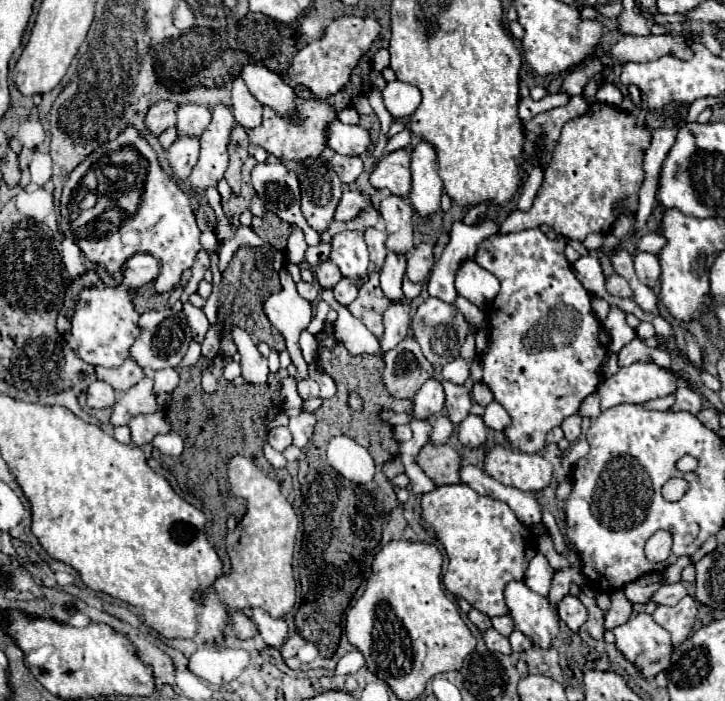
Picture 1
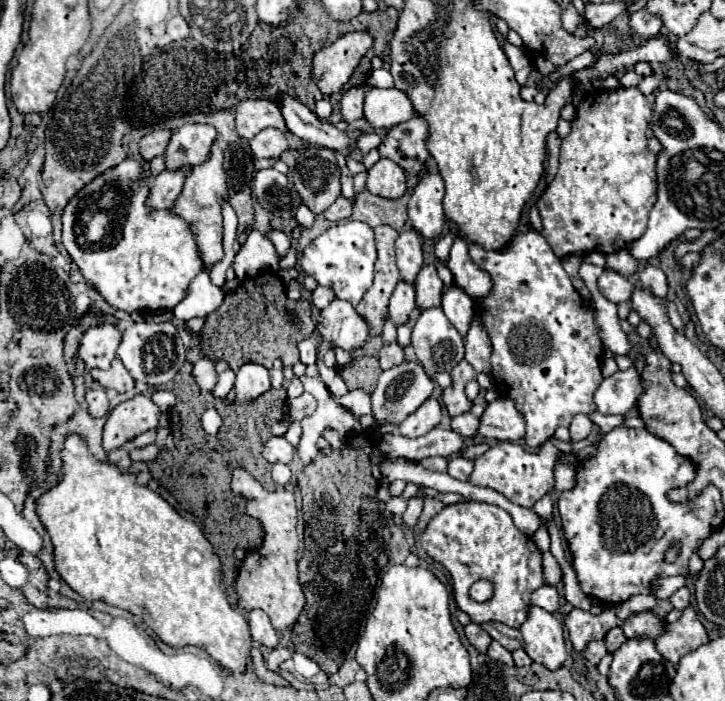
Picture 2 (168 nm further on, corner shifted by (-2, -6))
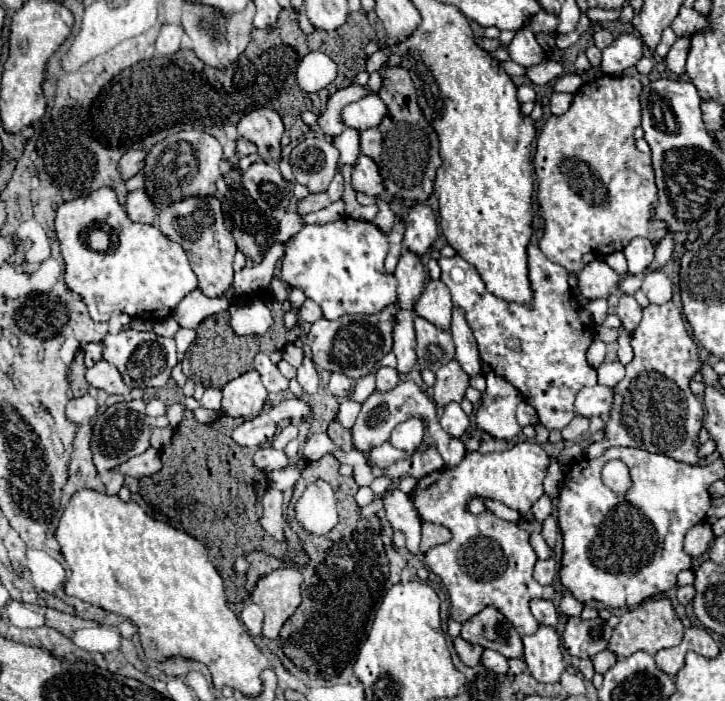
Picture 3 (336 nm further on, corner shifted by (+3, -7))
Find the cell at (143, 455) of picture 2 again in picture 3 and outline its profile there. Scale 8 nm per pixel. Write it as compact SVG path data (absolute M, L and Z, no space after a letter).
M150 448L140 456L130 458L128 462L118 466L118 472L124 476L132 476L132 478L144 478L144 476L152 476L162 468L160 464L160 452Z

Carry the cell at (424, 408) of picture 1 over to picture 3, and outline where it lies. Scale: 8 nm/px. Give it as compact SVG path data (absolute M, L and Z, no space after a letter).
M410 418L406 422L400 422L392 430L390 444L404 452L414 452L422 444L422 434L424 434L424 422L420 418Z

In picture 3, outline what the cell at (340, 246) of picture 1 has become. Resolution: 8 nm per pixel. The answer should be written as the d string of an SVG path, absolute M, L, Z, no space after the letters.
M344 216L330 224L308 224L284 242L282 280L292 288L302 290L306 298L314 300L328 320L338 320L344 314L374 314L380 312L384 306L396 304L396 278L394 274L384 272L386 254L388 238L372 222Z

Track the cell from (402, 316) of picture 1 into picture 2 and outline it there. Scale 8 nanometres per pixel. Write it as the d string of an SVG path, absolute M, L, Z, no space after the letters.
M393 341L393 343L389 343L389 345L383 345L381 351L379 351L379 361L381 361L381 367L383 367L383 369L395 367L395 365L399 365L403 359L405 359L403 347L401 347L397 341Z

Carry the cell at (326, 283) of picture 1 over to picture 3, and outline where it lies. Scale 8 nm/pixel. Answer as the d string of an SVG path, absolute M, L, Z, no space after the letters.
M306 300L306 302L302 304L302 308L300 308L300 314L298 314L298 318L300 318L302 322L308 322L308 324L312 324L312 322L316 322L316 320L320 320L320 318L322 318L322 310L320 310L320 306L318 306L316 302L312 302L312 300Z

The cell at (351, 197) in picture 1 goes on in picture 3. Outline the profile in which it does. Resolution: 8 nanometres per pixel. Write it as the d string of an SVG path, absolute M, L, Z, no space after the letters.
M318 192L318 194L308 194L304 200L298 200L296 202L296 210L298 214L308 214L308 212L316 212L316 210L322 210L330 204L328 196L324 192Z

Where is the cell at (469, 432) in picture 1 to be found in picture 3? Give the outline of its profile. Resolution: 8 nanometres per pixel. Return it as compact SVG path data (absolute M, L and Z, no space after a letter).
M452 402L452 404L444 406L444 412L440 416L440 424L454 438L462 438L468 432L468 428L470 428L470 420L462 412L458 402Z

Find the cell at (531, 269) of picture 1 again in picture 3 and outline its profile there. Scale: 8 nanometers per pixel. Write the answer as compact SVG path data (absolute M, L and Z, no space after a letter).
M536 244L528 248L528 270L534 300L530 306L508 304L492 296L480 274L462 256L440 258L442 282L450 288L454 306L464 310L474 332L482 360L494 374L514 384L536 408L540 424L548 430L562 430L572 418L572 402L580 388L596 384L596 370L586 362L586 350L594 338L590 314L574 300L568 286L568 272L550 262Z

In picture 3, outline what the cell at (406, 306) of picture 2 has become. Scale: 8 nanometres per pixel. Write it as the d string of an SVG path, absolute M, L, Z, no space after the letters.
M398 308L396 330L394 330L394 348L398 360L398 374L408 374L416 366L416 338L414 338L414 312Z

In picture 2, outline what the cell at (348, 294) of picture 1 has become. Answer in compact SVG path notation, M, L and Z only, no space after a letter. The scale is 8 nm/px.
M335 299L321 311L317 327L323 339L331 341L333 347L341 347L349 353L359 349L369 335L367 323L355 313L353 305L343 299Z

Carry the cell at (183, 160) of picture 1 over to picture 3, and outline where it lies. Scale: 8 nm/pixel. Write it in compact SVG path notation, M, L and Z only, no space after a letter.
M134 190L128 194L124 210L128 212L128 218L132 222L140 222L140 224L152 224L156 220L156 206L150 200L150 196L144 190Z

